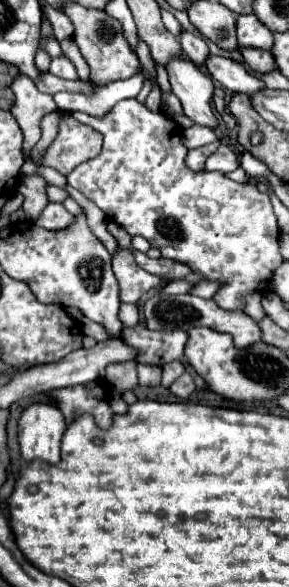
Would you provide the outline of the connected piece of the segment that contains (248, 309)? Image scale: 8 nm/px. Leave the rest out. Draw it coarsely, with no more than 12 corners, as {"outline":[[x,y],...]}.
{"outline":[[261,292],[245,296],[243,312],[259,320],[261,308]]}

